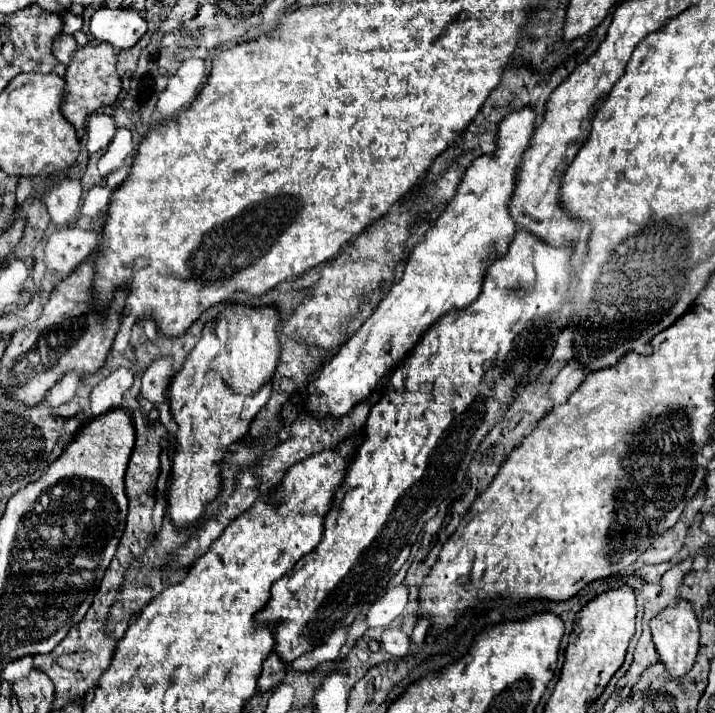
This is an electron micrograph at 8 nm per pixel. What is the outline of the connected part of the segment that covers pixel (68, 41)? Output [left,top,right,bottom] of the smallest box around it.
[53,34,77,64]

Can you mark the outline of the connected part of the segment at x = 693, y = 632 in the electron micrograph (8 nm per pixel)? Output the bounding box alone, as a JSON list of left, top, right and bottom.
[651,600,699,676]

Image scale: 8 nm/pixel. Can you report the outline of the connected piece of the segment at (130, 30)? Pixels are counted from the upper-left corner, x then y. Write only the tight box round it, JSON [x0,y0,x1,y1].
[91,6,147,50]

